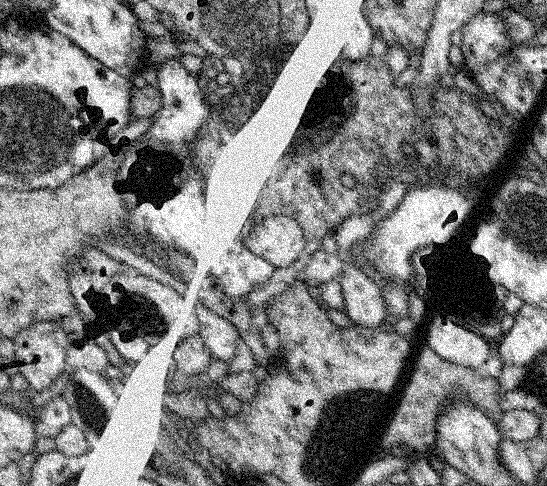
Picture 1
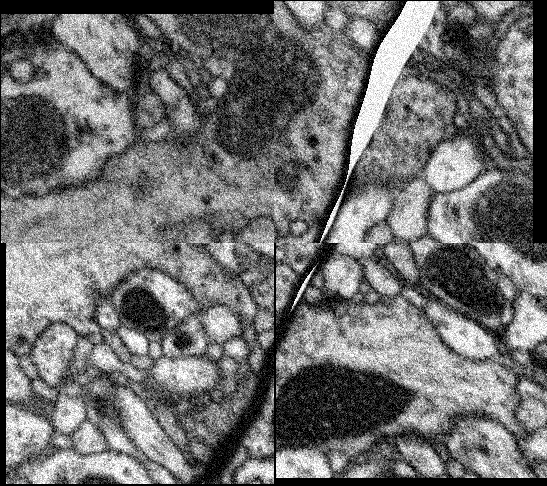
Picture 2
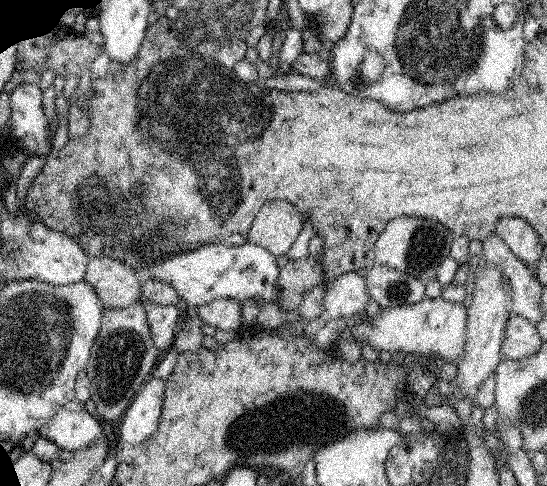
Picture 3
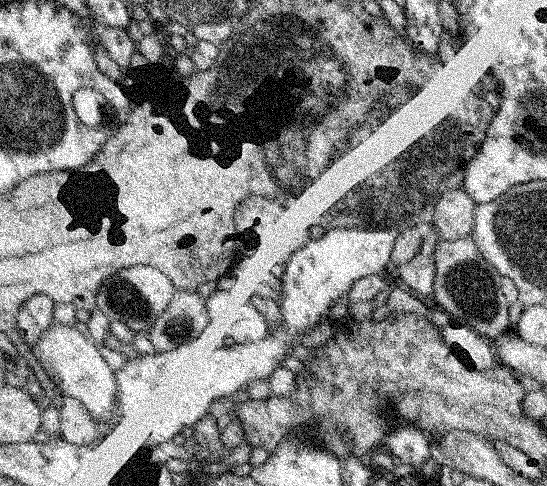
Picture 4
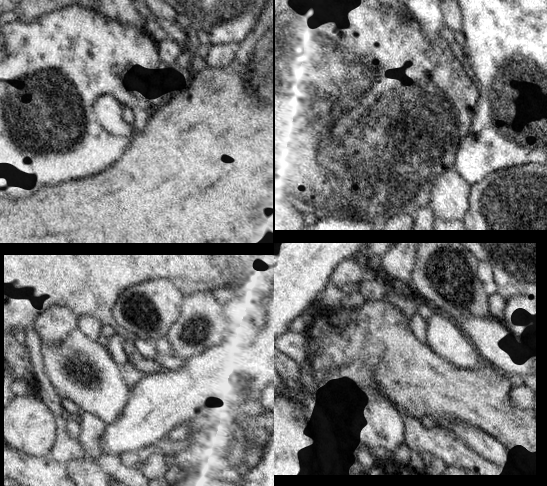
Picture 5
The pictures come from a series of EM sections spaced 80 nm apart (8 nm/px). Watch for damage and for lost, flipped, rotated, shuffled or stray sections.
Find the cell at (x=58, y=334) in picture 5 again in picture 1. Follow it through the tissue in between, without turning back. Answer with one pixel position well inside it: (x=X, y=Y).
(x=39, y=349)

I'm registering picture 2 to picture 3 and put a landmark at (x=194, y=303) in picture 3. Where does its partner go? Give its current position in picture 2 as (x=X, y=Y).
(x=368, y=253)

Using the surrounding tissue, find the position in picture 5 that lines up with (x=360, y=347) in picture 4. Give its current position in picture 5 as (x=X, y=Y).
(x=335, y=335)

